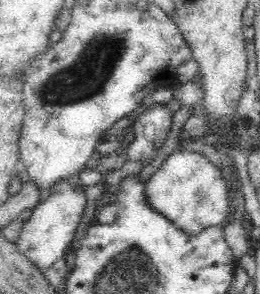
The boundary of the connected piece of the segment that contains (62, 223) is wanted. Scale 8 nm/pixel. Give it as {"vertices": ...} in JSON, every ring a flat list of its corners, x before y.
{"vertices":[[66,184,61,186,54,193,51,193,46,200,37,203,33,212,24,221,21,234,16,240,17,248,21,254,41,270,41,273,49,268,56,260,67,254,70,244,78,235,78,228,81,225,83,209,85,208,85,193,81,187,71,189]]}

